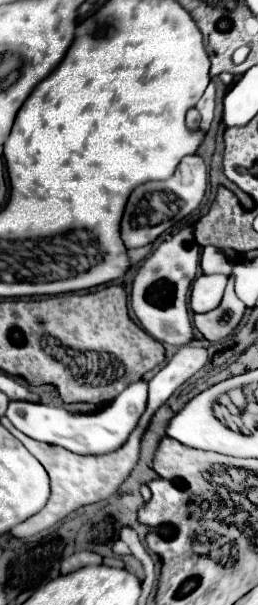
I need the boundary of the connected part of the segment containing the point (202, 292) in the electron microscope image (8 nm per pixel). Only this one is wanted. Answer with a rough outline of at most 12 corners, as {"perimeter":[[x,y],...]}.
{"perimeter":[[201,275],[189,305],[207,313],[221,303],[225,275]]}

